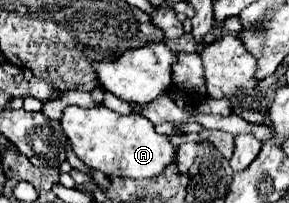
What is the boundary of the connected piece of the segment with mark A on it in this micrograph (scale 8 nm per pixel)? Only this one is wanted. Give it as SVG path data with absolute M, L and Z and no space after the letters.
M106 106L100 108L64 108L62 116L64 134L70 138L70 146L76 156L92 170L98 170L106 176L128 176L128 178L154 178L166 170L168 164L176 158L174 144L156 134L150 120L142 116L120 116Z

